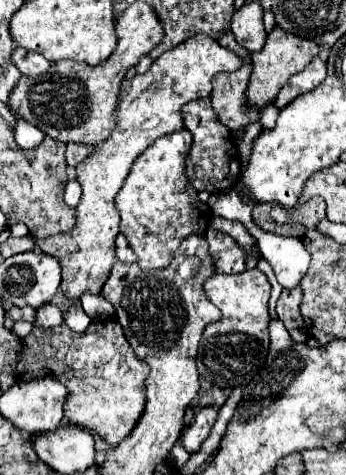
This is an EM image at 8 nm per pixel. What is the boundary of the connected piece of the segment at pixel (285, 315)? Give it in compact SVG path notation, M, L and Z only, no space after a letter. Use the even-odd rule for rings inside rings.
M296 286L292 290L282 290L282 294L278 298L276 314L288 330L302 326L302 318L300 318L300 312L298 312L300 302L302 302L302 288L300 286Z

